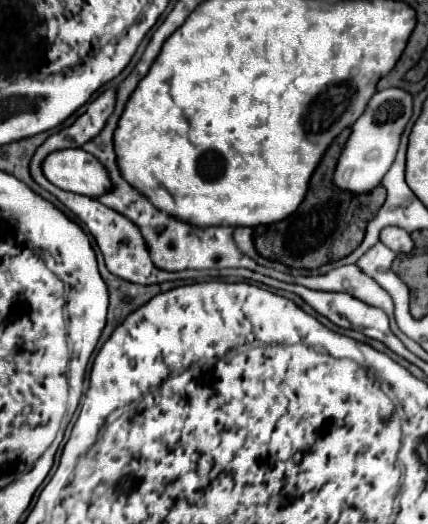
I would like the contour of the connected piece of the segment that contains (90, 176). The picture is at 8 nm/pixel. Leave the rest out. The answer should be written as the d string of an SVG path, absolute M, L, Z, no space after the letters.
M81 148L57 150L43 160L41 168L45 178L65 192L97 198L111 188L103 164Z

